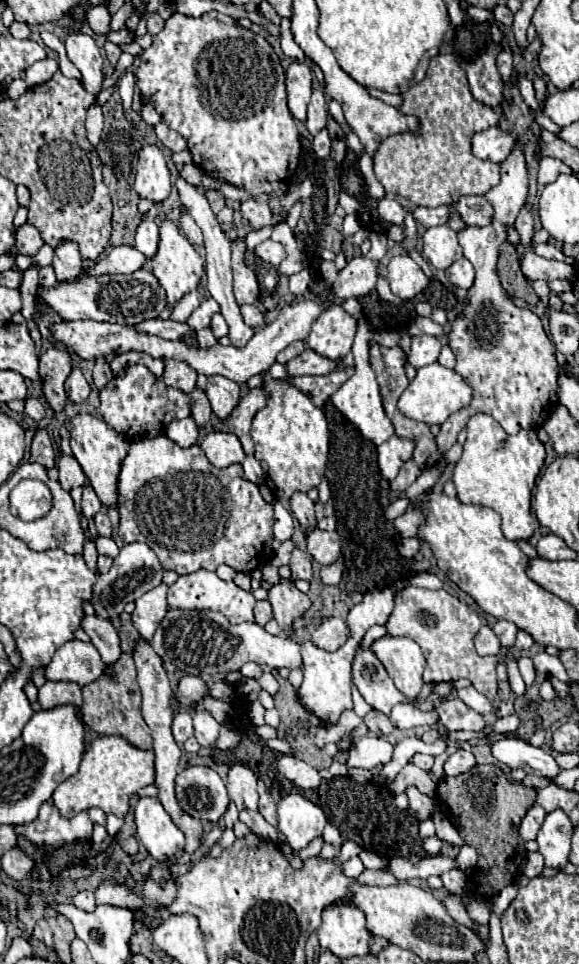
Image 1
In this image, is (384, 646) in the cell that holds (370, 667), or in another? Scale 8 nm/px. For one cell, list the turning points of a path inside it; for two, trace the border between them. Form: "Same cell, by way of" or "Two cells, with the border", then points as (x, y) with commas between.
Two cells, with the border (369, 648), (375, 653), (377, 659), (383, 663), (383, 667), (385, 667), (389, 677), (394, 681), (395, 687), (409, 701)

